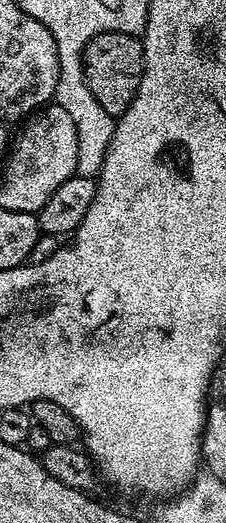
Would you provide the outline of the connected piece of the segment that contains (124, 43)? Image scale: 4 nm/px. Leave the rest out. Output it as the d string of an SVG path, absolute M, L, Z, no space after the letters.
M102 32L97 34L85 46L83 51L83 76L87 79L89 90L97 102L101 102L101 110L105 110L113 118L123 115L123 111L131 105L133 98L139 93L139 83L143 73L143 41L138 35L130 32Z

